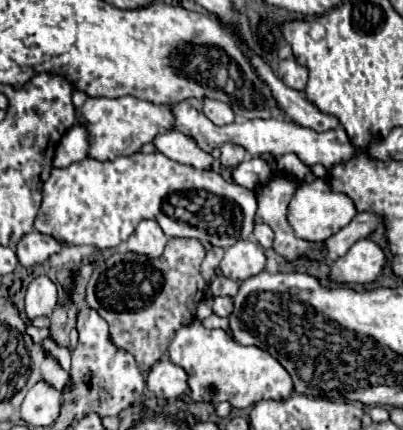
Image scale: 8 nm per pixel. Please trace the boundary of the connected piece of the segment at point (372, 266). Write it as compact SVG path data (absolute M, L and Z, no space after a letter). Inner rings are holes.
M360 239L344 257L338 257L330 265L330 277L338 283L372 283L380 275L384 263L384 251L370 239Z

